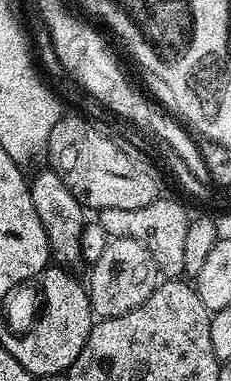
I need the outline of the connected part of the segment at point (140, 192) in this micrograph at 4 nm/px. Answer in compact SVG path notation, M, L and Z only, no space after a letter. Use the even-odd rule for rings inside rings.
M63 113L62 118L56 120L56 128L52 128L52 136L48 136L44 151L45 157L50 157L49 169L56 171L68 192L72 192L72 196L91 211L144 208L144 204L152 204L152 200L163 193L162 178L157 168L136 147L130 146L125 150L106 134L109 133L96 126L89 117Z

